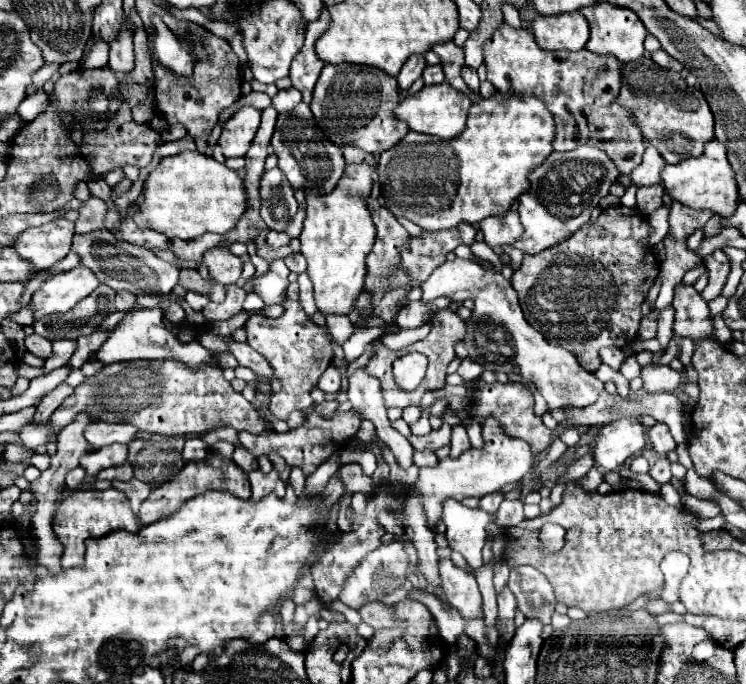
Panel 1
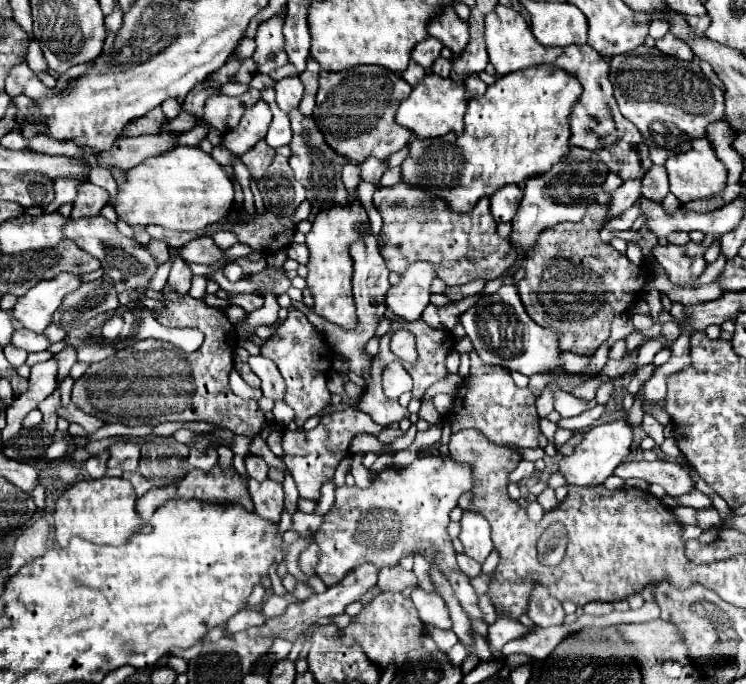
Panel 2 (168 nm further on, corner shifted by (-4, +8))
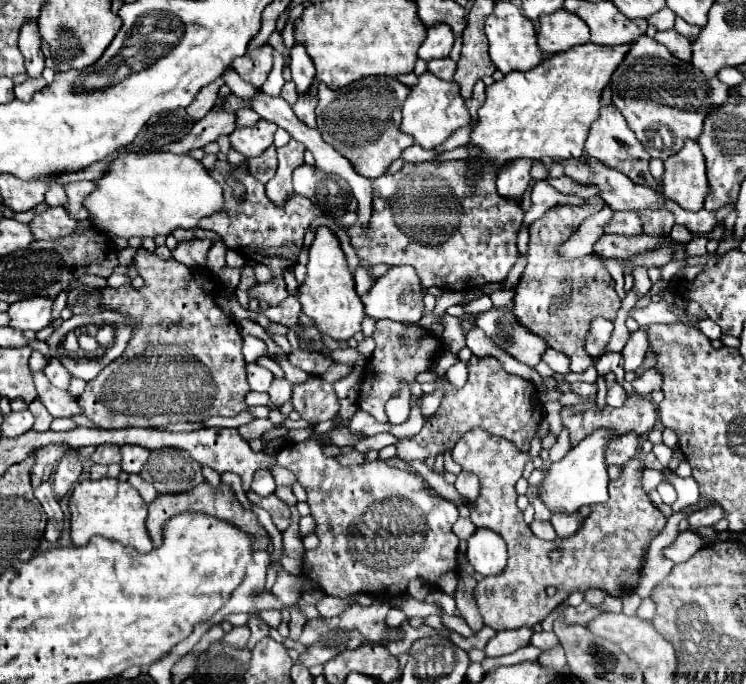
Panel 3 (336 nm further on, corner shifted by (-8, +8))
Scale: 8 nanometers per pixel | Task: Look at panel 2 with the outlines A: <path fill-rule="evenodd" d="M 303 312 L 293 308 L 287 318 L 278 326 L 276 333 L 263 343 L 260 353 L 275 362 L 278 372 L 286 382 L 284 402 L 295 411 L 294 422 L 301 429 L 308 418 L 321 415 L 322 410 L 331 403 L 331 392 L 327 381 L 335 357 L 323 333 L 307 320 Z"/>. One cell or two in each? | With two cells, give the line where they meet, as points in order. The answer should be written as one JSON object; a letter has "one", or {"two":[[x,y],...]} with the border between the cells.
{"A":"one"}

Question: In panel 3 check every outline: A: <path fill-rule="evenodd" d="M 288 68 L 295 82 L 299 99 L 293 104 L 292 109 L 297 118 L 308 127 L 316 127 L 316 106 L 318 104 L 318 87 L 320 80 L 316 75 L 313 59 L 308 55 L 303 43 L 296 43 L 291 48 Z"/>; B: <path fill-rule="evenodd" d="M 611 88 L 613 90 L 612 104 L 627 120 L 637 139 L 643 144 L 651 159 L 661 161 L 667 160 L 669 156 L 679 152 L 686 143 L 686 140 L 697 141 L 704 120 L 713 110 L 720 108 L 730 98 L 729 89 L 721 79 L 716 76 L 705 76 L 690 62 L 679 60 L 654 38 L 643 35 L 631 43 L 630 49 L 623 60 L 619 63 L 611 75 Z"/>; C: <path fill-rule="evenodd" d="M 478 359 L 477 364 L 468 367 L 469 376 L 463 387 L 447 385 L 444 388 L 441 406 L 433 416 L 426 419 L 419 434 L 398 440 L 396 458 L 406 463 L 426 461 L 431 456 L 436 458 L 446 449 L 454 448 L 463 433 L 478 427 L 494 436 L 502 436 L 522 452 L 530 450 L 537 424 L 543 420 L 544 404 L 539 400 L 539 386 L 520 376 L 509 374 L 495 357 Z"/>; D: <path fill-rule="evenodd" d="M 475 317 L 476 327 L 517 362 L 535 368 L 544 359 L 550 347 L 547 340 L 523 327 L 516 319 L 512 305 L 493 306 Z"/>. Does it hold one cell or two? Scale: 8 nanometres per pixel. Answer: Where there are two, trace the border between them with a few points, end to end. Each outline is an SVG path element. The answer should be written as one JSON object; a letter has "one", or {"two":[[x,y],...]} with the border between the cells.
{"A":{"two":[[316,75],[309,89],[300,95]]},"B":"one","C":"one","D":"one"}

